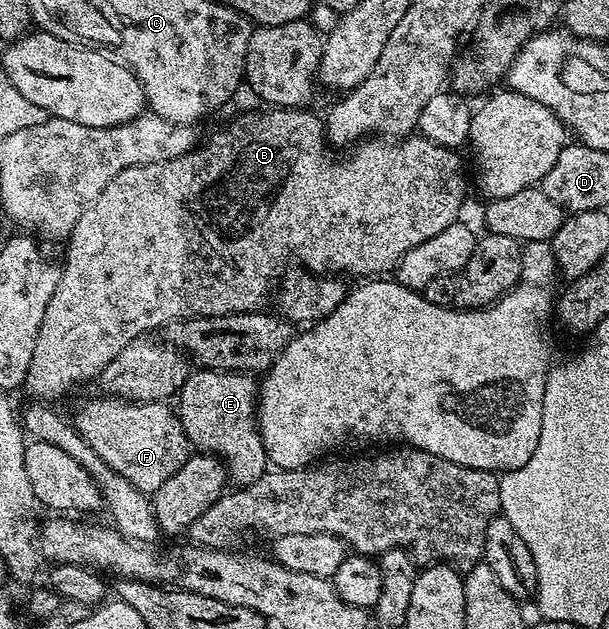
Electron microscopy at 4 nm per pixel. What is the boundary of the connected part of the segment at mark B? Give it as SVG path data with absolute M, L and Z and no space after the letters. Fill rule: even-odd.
M271 106L271 107L268 107L268 108L267 108L267 109L266 109L266 110L263 110L263 111L267 111L267 112L247 112L247 113L245 113L245 114L244 114L244 116L235 116L235 117L233 117L233 118L232 118L232 120L231 120L231 121L229 121L229 122L228 122L228 124L227 124L227 125L225 125L225 126L224 126L224 128L219 128L219 129L217 129L217 130L216 130L216 132L215 132L215 133L213 133L213 134L212 134L212 136L211 136L211 137L209 137L209 138L208 138L208 140L207 140L207 141L205 141L205 142L204 142L204 144L203 144L203 141L202 141L202 142L199 142L199 143L196 143L196 145L195 145L195 147L194 147L194 148L191 148L191 149L189 149L189 151L188 151L188 152L186 152L186 153L185 153L185 154L181 154L181 155L180 155L180 156L175 156L175 157L173 157L173 159L171 159L171 160L158 160L158 161L157 161L157 162L153 162L153 163L152 163L152 164L138 164L138 165L137 165L137 166L129 166L129 167L128 167L128 168L126 168L126 169L125 169L125 170L121 170L121 174L117 174L117 178L113 178L113 182L109 182L109 186L105 186L105 190L101 190L101 194L97 194L97 198L96 198L96 199L95 199L95 200L94 200L94 201L93 201L93 202L92 202L92 204L91 204L91 205L89 205L89 207L87 207L87 208L86 208L86 210L84 210L84 211L83 211L83 213L82 213L82 214L81 214L81 218L77 218L77 226L73 226L73 230L72 230L72 231L71 231L71 234L70 234L70 236L68 236L68 237L67 237L67 239L66 239L66 241L65 241L65 247L67 247L67 253L65 253L65 254L64 254L64 256L63 256L63 260L62 260L62 259L61 259L61 267L60 267L60 270L59 270L59 281L58 281L58 282L57 282L57 286L56 286L56 287L55 287L55 289L54 289L54 290L53 290L53 298L49 298L49 306L45 306L45 318L41 318L41 330L37 330L37 346L33 346L33 362L29 362L29 370L28 370L28 371L27 371L27 379L26 379L26 381L25 381L25 388L26 388L26 391L28 391L28 390L29 390L29 391L31 391L31 392L32 392L32 394L33 394L33 395L35 395L35 397L34 397L34 399L35 399L35 400L36 400L36 401L39 401L39 402L54 402L54 401L53 401L53 400L55 400L55 399L57 399L57 398L58 398L58 396L63 396L63 395L65 395L65 394L66 394L66 392L67 392L67 391L69 391L69 390L70 390L70 388L71 388L71 387L73 387L73 386L74 386L74 384L75 384L75 383L77 383L77 382L78 382L78 380L91 380L91 381L94 381L94 380L95 380L95 379L96 379L96 378L98 378L98 377L99 377L99 376L100 376L100 374L101 374L101 373L102 373L102 371L103 371L103 370L105 370L105 366L107 366L107 365L108 365L108 364L109 364L109 362L111 362L111 361L113 361L113 358L115 358L115 357L116 357L116 356L117 356L117 354L119 354L119 353L121 353L121 350L123 350L123 349L125 349L125 346L128 346L128 345L129 345L129 343L131 343L131 342L133 342L133 341L134 341L134 340L136 340L136 339L138 339L138 338L139 338L139 337L146 337L146 336L147 336L147 335L148 335L148 334L151 334L151 333L154 333L154 332L153 332L153 330L154 330L154 328L159 328L159 327L161 327L161 326L162 326L162 324L167 324L167 323L169 323L169 324L168 324L168 325L170 325L170 324L171 324L171 323L172 323L172 322L178 322L178 321L181 321L181 320L191 320L191 319L192 319L192 318L194 318L194 317L195 317L195 316L224 316L224 315L225 315L225 314L229 314L229 313L230 313L230 312L254 312L254 311L256 311L256 310L259 310L259 309L262 309L262 308L263 308L263 307L264 307L264 304L263 304L263 299L265 299L265 298L266 298L266 296L267 296L267 291L269 291L269 290L270 290L270 288L271 288L271 283L273 283L273 284L272 284L272 288L273 288L273 285L274 285L274 284L275 284L275 283L276 283L276 281L278 281L278 280L279 280L279 279L280 279L280 277L282 277L282 276L283 276L283 275L284 275L284 272L285 272L285 269L286 269L286 268L287 268L287 267L288 267L288 265L287 265L287 266L286 266L286 264L287 264L287 263L289 263L289 262L290 262L290 260L291 260L291 256L296 256L296 258L297 258L297 259L299 259L299 260L300 260L300 262L301 262L301 263L303 263L303 264L300 264L300 265L302 265L302 267L303 267L303 268L304 268L304 269L306 269L306 271L308 271L308 272L310 272L310 273L312 273L312 274L343 274L343 273L339 273L339 272L348 272L348 274L349 274L349 275L351 275L351 276L363 276L363 277L359 277L359 278L379 278L379 277L382 277L382 276L383 276L383 275L384 275L384 274L387 274L387 273L390 273L390 272L387 272L387 271L389 271L389 270L390 270L390 268L391 268L391 271L392 271L392 269L394 269L394 268L395 268L395 267L396 267L396 265L398 265L398 262L399 262L399 260L400 260L400 259L401 259L401 257L402 257L402 256L403 256L403 255L404 255L404 254L406 254L406 252L407 252L407 251L409 251L409 250L410 250L410 248L412 248L412 247L413 247L413 246L421 246L421 242L425 242L425 238L433 238L433 234L441 234L441 230L445 230L445 226L449 226L449 225L450 225L450 224L454 224L454 223L456 223L456 221L458 221L458 220L459 220L459 219L460 219L460 216L459 216L459 211L461 211L461 210L462 210L462 208L463 208L463 199L465 199L465 198L466 198L466 196L467 196L467 178L468 178L468 182L469 182L469 176L468 176L468 173L467 173L467 176L466 176L466 174L465 174L465 173L463 173L463 160L462 160L462 158L461 158L461 157L459 157L459 155L460 155L460 153L459 153L459 152L458 152L458 151L456 151L456 149L453 149L453 148L446 148L446 147L445 147L445 146L437 146L437 142L429 142L429 138L425 138L425 137L424 137L424 136L420 136L420 135L418 135L418 134L412 134L412 135L410 135L410 136L408 136L408 137L406 137L406 138L367 138L367 139L364 139L364 140L363 140L363 141L362 141L362 142L359 142L359 143L356 143L356 144L355 144L355 145L354 145L354 147L352 147L352 148L351 148L351 149L350 149L350 151L348 151L348 152L351 152L351 151L352 151L352 152L351 152L351 153L349 153L349 154L348 154L348 156L347 156L347 157L345 157L345 158L344 158L344 160L338 160L338 158L337 158L337 157L335 157L335 156L334 156L334 154L333 154L333 153L331 153L331 152L330 152L330 150L331 150L331 151L332 151L332 149L331 149L331 148L330 148L330 147L329 147L329 141L328 141L328 139L327 139L327 137L326 137L326 135L325 135L325 124L324 124L324 121L323 121L323 120L322 120L322 119L320 119L320 117L319 117L319 120L318 120L318 118L317 118L317 117L315 117L315 116L314 116L314 114L313 114L313 113L311 113L311 112L306 112L306 111L307 111L307 110L308 110L308 109L307 109L307 108L306 108L306 107L303 107L303 106L300 106L300 107L298 107L298 108L280 108L280 107L278 107L278 106Z

